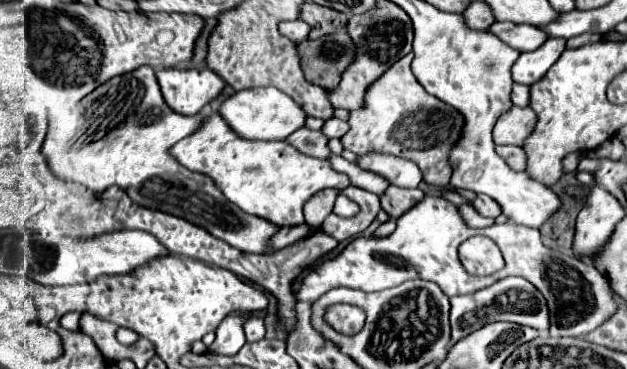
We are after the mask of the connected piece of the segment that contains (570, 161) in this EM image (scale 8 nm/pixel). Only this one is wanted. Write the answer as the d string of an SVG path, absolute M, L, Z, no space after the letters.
M576 151L576 152L568 154L562 160L564 173L575 172L576 171L578 163L579 163L580 158L581 158L581 154L582 154L582 156L585 156L585 154L583 152Z

